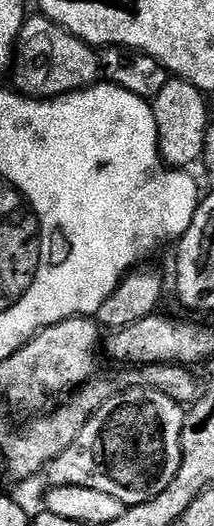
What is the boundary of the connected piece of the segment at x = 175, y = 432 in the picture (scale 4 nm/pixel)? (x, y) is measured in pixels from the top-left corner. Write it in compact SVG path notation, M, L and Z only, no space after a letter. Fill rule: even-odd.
M127 388L108 400L81 428L81 436L61 452L45 471L45 478L51 486L72 486L73 488L97 488L109 496L117 496L124 507L145 504L153 496L161 496L177 476L181 468L181 428L183 427L184 407L169 396L146 388ZM159 446L163 450L171 449L171 462L159 455Z

